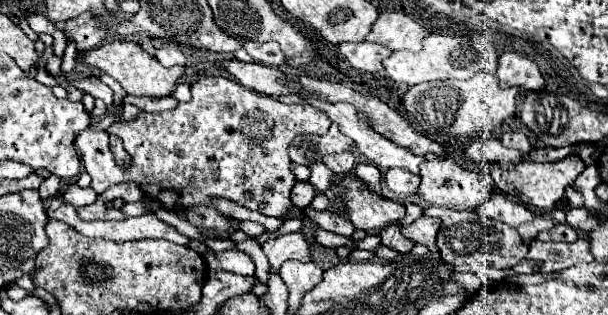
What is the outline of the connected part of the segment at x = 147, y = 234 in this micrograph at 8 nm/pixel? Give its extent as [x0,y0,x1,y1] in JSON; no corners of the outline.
[119,215,191,245]

